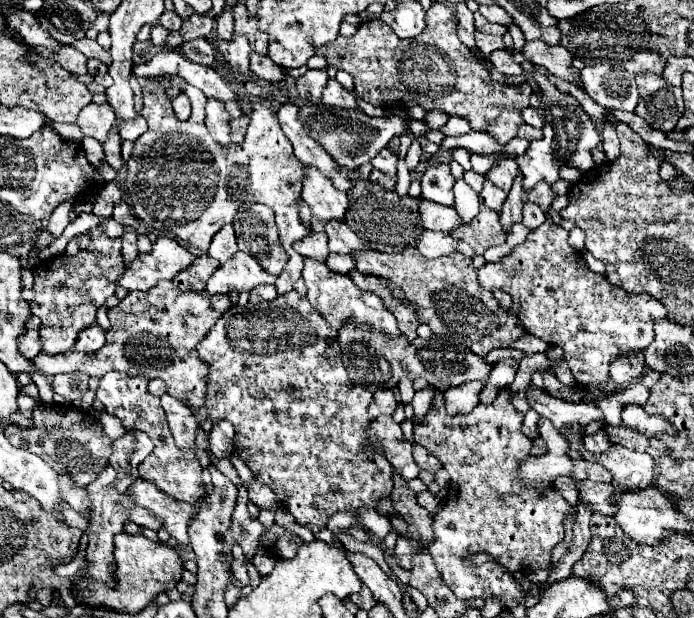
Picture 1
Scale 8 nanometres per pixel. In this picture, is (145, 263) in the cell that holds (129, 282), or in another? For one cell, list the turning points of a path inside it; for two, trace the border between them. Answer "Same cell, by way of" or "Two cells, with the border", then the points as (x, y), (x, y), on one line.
Same cell, by way of (139, 273)

